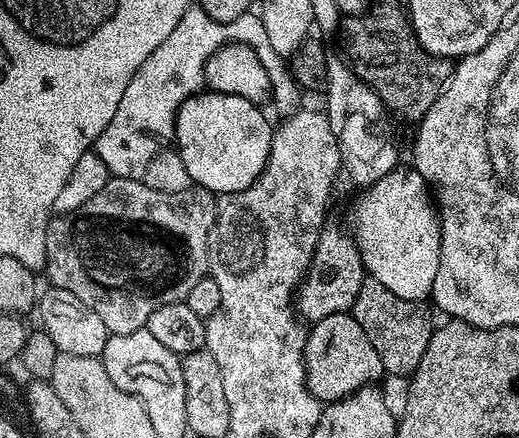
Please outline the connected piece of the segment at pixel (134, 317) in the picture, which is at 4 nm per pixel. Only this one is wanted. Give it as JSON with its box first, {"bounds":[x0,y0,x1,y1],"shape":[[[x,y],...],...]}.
{"bounds":[44,177,215,335],"shape":[[[111,177],[107,185],[78,210],[51,216],[46,232],[46,260],[44,262],[44,270],[46,269],[47,275],[50,276],[49,284],[55,289],[72,291],[72,295],[76,295],[76,299],[81,299],[87,307],[92,307],[92,311],[96,311],[96,315],[100,315],[100,320],[104,322],[104,327],[110,334],[128,335],[137,329],[145,329],[148,323],[148,315],[152,315],[152,311],[156,311],[156,307],[185,301],[188,291],[192,291],[192,286],[200,283],[200,279],[207,276],[210,267],[208,263],[208,235],[214,222],[215,204],[215,194],[201,187],[168,194],[167,192],[152,190],[145,185],[142,179],[136,177]]]}

